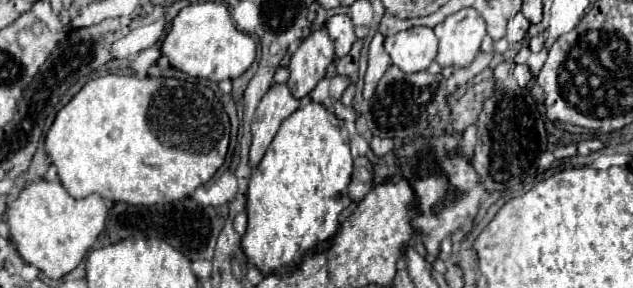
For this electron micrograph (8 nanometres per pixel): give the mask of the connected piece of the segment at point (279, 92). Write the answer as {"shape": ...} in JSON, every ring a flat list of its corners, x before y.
{"shape":[[273,85,261,99,251,133,253,133,253,143,249,151,249,165,255,167,263,159,263,153,271,145,275,133,279,131,279,125,299,109,299,101,289,93,287,85]]}

